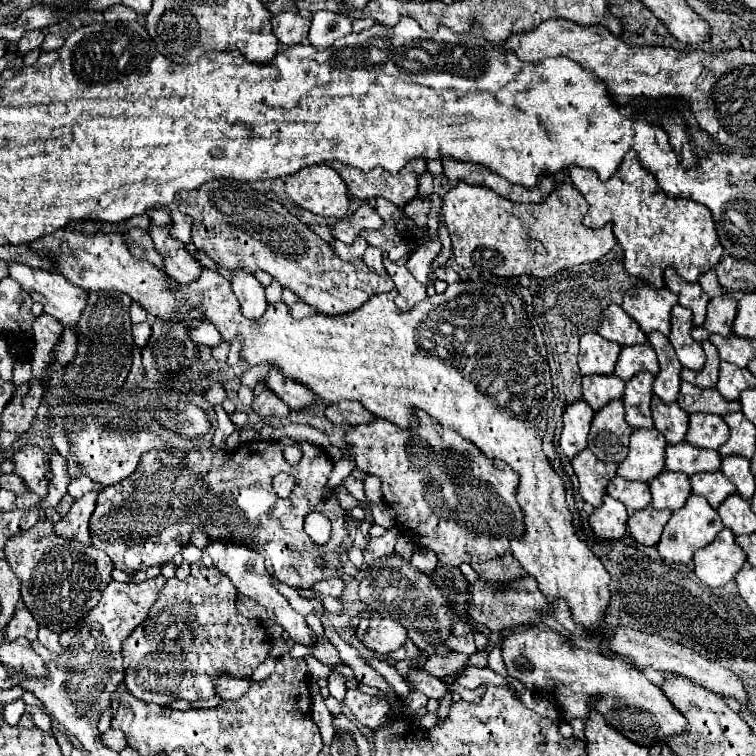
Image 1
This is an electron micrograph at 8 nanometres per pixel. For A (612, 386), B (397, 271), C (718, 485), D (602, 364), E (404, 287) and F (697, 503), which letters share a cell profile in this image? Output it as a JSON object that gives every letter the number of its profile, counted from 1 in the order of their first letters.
{"A":1,"B":2,"C":3,"D":4,"E":2,"F":5}

